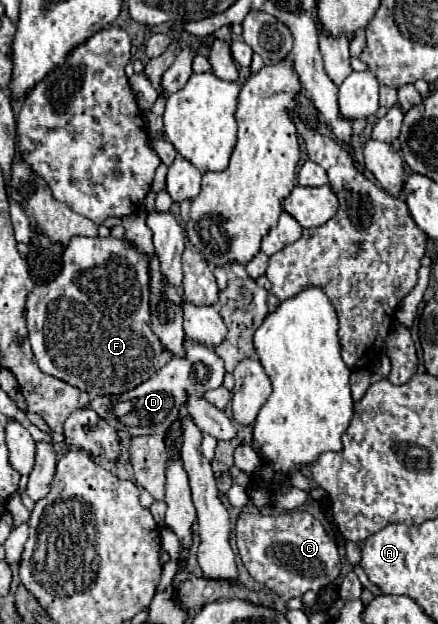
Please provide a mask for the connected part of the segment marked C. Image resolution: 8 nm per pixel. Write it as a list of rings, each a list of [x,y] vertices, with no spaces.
[[[242,512],[236,524],[236,540],[250,576],[276,592],[282,600],[302,596],[306,590],[318,592],[340,574],[336,542],[326,534],[322,522],[308,512],[286,512],[278,516]]]

